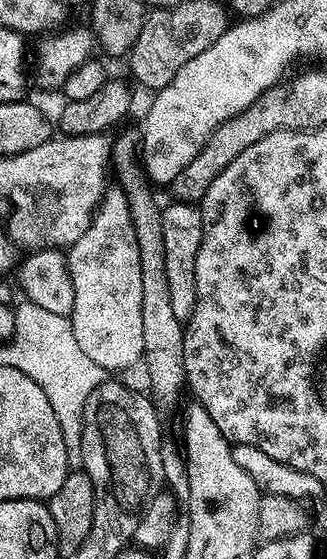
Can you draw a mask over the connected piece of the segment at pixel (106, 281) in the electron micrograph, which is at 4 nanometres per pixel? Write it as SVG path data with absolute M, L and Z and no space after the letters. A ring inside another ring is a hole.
M122 191L104 192L103 200L94 217L91 218L89 231L77 239L66 250L67 270L73 279L73 311L71 326L77 337L77 347L93 359L104 371L127 369L130 365L139 365L144 356L141 335L141 257L138 254L137 237L130 221L130 209L127 196Z

